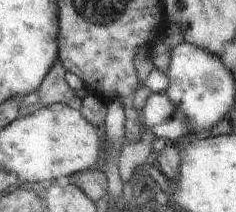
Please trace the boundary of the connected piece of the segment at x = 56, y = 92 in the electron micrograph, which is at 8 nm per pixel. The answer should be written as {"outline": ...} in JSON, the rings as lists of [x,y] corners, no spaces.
{"outline":[[[60,60],[54,63],[38,87],[39,106],[62,103],[75,110],[81,107],[81,97],[66,83],[66,73]]]}

